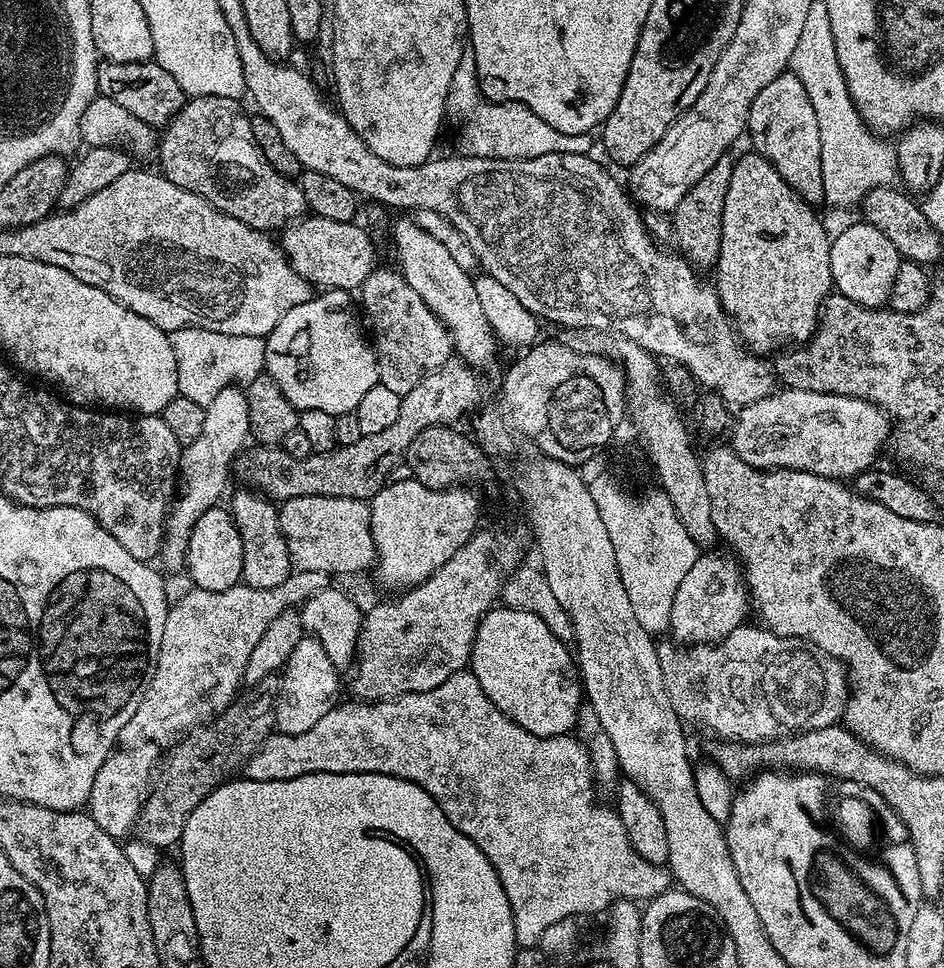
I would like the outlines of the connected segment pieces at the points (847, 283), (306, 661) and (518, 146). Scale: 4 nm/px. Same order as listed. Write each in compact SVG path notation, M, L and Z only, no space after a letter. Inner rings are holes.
M859 222L844 228L831 237L830 274L835 291L839 295L850 298L850 302L858 302L867 308L883 308L890 298L890 290L894 286L894 278L898 278L898 270L902 263L900 251L872 224Z
M311 634L305 635L298 646L294 646L294 654L290 654L278 676L276 728L291 736L306 734L306 730L315 726L325 714L330 714L330 710L341 699L340 676L341 673L332 665L319 640Z
M457 82L448 92L447 111L458 119L464 120L460 128L460 144L463 155L478 158L494 158L495 160L525 160L526 158L542 158L542 154L582 154L589 155L593 150L592 136L589 133L562 134L562 130L554 130L554 126L546 126L534 110L524 104L494 104L482 102L479 91L468 84Z

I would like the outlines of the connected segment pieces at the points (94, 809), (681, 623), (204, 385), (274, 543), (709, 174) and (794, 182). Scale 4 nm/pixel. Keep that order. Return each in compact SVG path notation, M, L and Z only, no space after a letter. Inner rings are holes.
M141 742L121 749L121 752L119 749L109 754L106 762L102 762L98 774L94 774L94 786L86 805L86 811L94 818L94 822L98 822L98 826L102 826L106 834L117 838L127 837L135 829L136 819L140 816L158 768L157 745Z
M708 550L697 555L694 566L678 585L670 606L670 636L684 646L716 644L726 638L750 616L750 593L744 583L743 571L731 555L719 556L719 551Z
M179 328L171 334L174 362L178 362L178 393L193 402L207 405L222 394L222 390L237 382L247 382L265 371L262 336L218 334L205 328Z
M243 490L244 492L236 492L232 496L232 506L230 505L230 513L235 520L235 525L240 530L242 538L242 580L243 583L254 586L255 588L269 588L270 586L278 586L282 582L286 582L286 578L291 576L294 571L294 565L290 558L290 550L286 546L286 538L280 529L280 514L277 505L268 497L260 495L255 490Z
M731 155L718 158L690 190L678 202L671 217L672 228L676 231L676 244L679 255L687 260L693 269L700 268L715 269L716 259L720 257L720 247L722 246L722 210L726 206L726 190L730 190L730 178L732 177L732 165L734 163Z
M786 70L774 82L762 86L758 90L758 98L750 106L750 118L746 129L752 135L751 147L760 156L766 157L782 174L782 178L791 186L807 204L820 206L825 203L824 187L822 186L822 138L818 134L818 114L814 114L814 105L810 102L810 94L806 94L806 86L798 82L791 70Z

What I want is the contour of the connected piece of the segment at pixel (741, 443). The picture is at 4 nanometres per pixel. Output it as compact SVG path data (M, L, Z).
M784 386L766 398L758 398L758 402L743 405L737 412L740 413L737 416L735 413L730 428L730 447L736 451L738 458L742 458L742 462L765 470L793 468L799 472L828 476L831 480L855 478L859 472L869 471L873 467L872 459L876 451L890 440L888 413L876 404L853 396L822 394Z

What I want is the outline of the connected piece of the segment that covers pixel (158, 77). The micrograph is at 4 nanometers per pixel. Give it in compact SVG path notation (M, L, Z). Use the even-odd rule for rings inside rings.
M152 60L129 64L105 61L97 67L96 87L99 95L117 102L118 106L130 110L134 118L142 118L142 122L153 126L167 126L186 102L182 86L178 86L175 78Z

